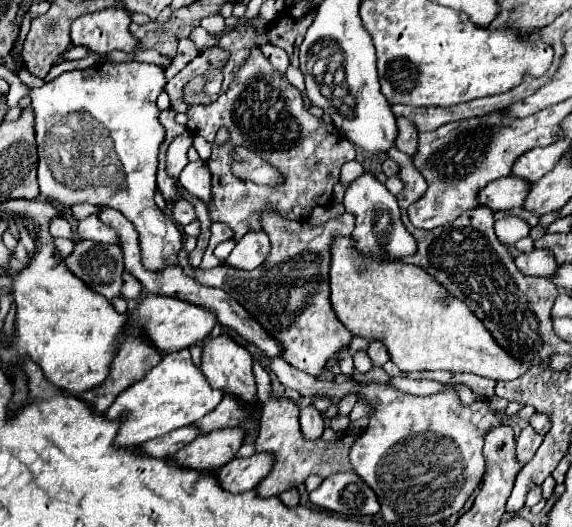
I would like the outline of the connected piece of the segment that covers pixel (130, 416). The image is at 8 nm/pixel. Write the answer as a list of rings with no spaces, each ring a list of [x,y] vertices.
[[[188,349],[168,353],[142,381],[122,391],[110,405],[108,409],[110,419],[126,413],[126,421],[120,427],[116,445],[118,447],[142,445],[154,437],[162,437],[174,429],[192,425],[200,417],[208,415],[220,403],[220,399],[222,389],[212,389],[208,385],[200,369],[192,363]]]

